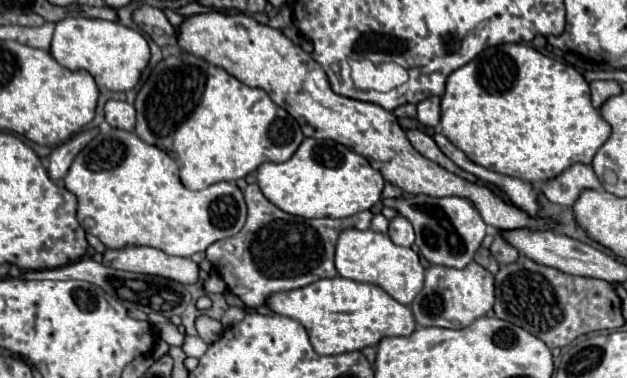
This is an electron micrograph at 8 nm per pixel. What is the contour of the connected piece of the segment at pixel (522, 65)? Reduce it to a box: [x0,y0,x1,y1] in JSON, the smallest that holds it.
[441,43,611,183]

